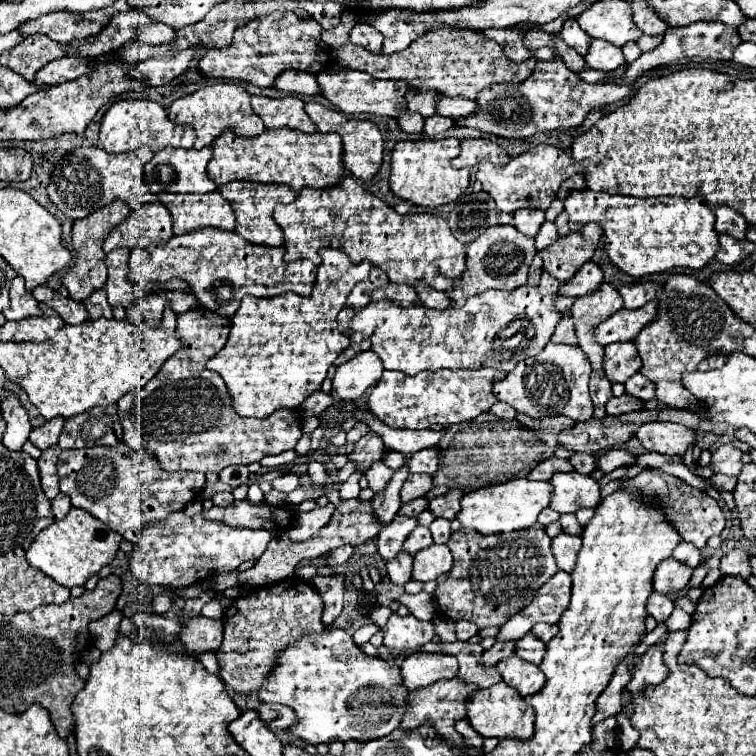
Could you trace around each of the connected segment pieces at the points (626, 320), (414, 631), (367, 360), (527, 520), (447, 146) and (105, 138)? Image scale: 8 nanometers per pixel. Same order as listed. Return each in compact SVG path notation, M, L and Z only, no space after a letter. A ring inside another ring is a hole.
M655 298L637 310L625 310L625 308L619 310L617 316L613 314L613 318L607 318L605 322L601 322L595 336L597 342L601 346L613 344L613 342L633 342L633 338L647 324L657 320L657 308L659 308L659 302Z
M391 614L391 618L381 630L383 630L383 646L391 650L413 652L415 648L431 642L435 636L433 622L417 620L413 614L407 616Z
M371 350L361 352L335 370L333 392L341 400L353 402L361 398L369 388L373 388L377 384L377 378L381 378L381 374L383 366L377 354L373 354Z
M515 478L501 484L485 486L481 490L473 490L461 498L461 512L457 520L467 526L475 528L481 534L499 534L511 530L525 530L537 524L537 516L543 508L549 506L553 486L549 482L535 482L529 478Z
M419 140L419 142L397 142L391 162L391 190L395 196L409 200L417 206L437 208L455 202L469 186L469 168L455 170L449 160L459 156L459 140Z
M119 100L115 102L101 120L101 134L99 134L101 146L111 154L131 152L143 144L147 144L153 152L159 152L167 146L173 148L193 148L195 142L195 130L191 126L175 126L167 118L167 110L159 102L151 100Z

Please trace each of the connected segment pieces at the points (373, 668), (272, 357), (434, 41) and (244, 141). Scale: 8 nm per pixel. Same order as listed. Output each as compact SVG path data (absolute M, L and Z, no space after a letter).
M327 626L321 634L313 634L313 636L303 636L303 638L299 638L297 642L291 642L291 644L287 644L285 646L285 650L281 650L281 654L275 658L275 662L273 662L273 672L271 672L271 676L265 680L265 684L259 688L259 692L257 692L257 696L259 696L259 700L261 702L279 702L279 704L285 704L285 706L289 706L295 714L297 714L297 728L291 728L289 732L293 734L293 736L297 736L297 738L301 738L303 742L312 745L318 745L320 743L335 742L335 740L339 740L339 742L347 742L347 740L357 740L357 742L369 742L369 740L375 740L375 738L383 738L383 736L387 736L387 734L391 734L395 728L399 728L399 724L401 724L401 718L405 716L405 706L407 706L407 696L409 696L409 690L403 686L403 676L401 676L401 670L397 668L397 666L393 666L393 664L389 664L389 662L385 662L383 658L379 658L379 656L367 656L355 642L353 642L353 638L351 638L351 634L349 632L345 632L345 630L339 630L339 628L333 628L333 626Z
M321 248L323 262L311 296L281 294L273 298L243 298L235 318L231 318L231 334L221 352L217 352L207 368L217 372L233 398L233 410L239 416L267 418L281 408L299 408L303 400L317 392L327 378L329 366L351 344L337 330L337 314L353 286L369 278L369 262L361 266L349 264L343 250Z
M437 28L437 30L429 30L427 34L419 36L409 48L401 50L401 52L393 52L393 54L369 54L365 50L361 50L361 46L355 44L345 44L343 48L333 52L335 62L345 66L345 68L357 68L363 70L375 78L383 78L383 80L405 80L407 86L413 86L417 90L433 90L439 94L447 94L447 96L463 96L469 100L475 100L475 96L483 90L489 88L491 84L497 82L505 82L505 84L521 84L535 66L535 58L529 58L523 64L515 64L513 60L509 60L505 56L505 52L501 50L501 46L497 46L497 42L487 40L481 32L477 30L459 30L459 28Z
M265 130L257 138L233 138L221 134L213 144L213 158L207 166L209 176L219 184L249 180L261 184L285 184L299 192L301 188L331 188L345 174L343 142L339 134L301 134L295 130Z

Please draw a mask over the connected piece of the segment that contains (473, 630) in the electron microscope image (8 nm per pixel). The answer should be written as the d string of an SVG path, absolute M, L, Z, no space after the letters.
M459 620L457 622L457 638L459 640L469 640L473 636L479 636L479 632L481 632L481 628L477 624L469 622L469 620Z

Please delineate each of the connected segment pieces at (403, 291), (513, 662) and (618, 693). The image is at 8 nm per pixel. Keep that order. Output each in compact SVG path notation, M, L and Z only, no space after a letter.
M389 282L383 288L377 288L371 296L373 300L393 300L399 306L413 306L413 304L421 304L417 292L411 286L393 286L393 282Z
M509 656L501 660L497 664L497 670L509 686L521 692L521 696L537 694L545 686L545 674L535 664L529 664L519 656Z
M623 662L621 666L617 666L617 674L613 674L613 678L611 678L609 686L603 690L601 698L597 698L597 712L593 716L591 726L595 726L597 722L621 712L621 708L623 708L623 690L625 690L629 680L631 680L631 672L629 672L629 666Z

